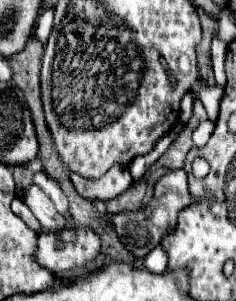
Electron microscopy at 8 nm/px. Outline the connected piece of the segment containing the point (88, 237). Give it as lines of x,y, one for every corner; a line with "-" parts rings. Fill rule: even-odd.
68,228
60,234
64,248
56,250
54,232
42,232
36,242
34,260
52,272
84,268
88,262
94,262
100,252
100,236
92,230

